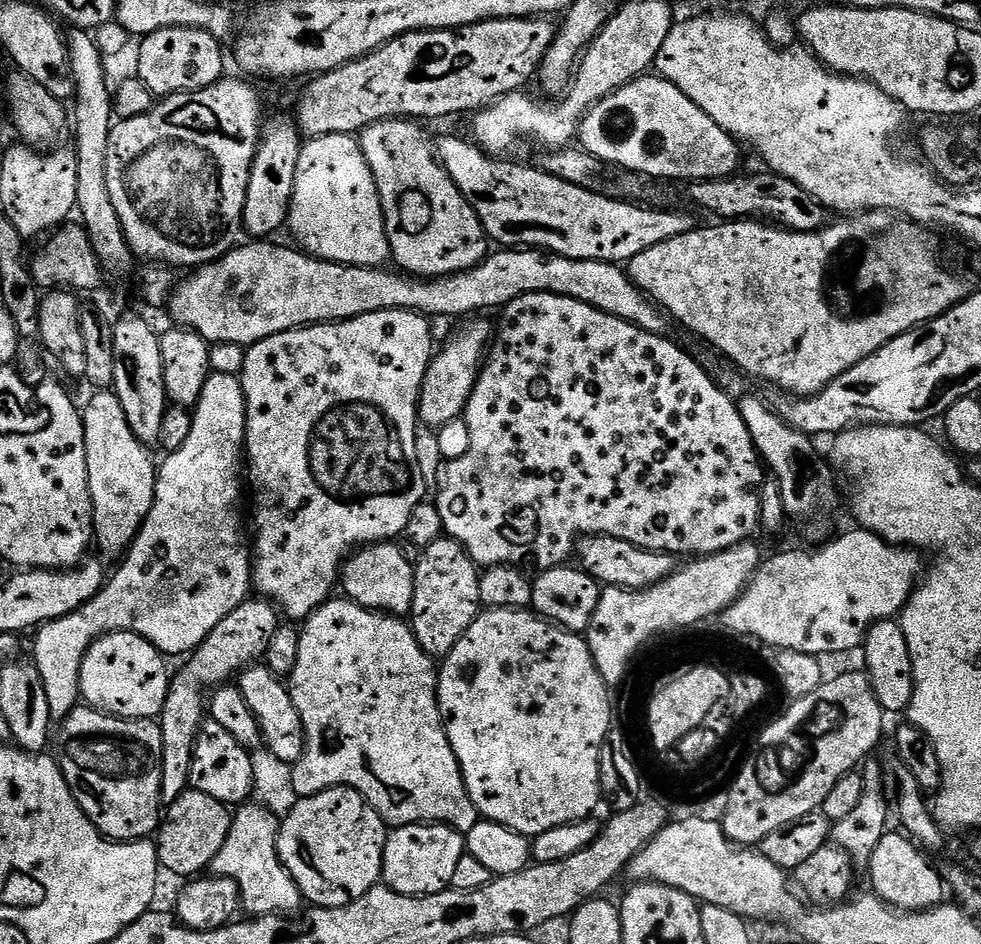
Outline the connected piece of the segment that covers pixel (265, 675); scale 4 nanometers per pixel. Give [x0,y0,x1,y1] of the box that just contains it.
[238,666,304,764]

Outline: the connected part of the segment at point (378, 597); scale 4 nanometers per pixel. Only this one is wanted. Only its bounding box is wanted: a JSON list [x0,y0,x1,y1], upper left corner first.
[342,542,416,617]

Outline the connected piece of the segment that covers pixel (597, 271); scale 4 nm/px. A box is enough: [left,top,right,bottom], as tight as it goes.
[166,238,670,346]

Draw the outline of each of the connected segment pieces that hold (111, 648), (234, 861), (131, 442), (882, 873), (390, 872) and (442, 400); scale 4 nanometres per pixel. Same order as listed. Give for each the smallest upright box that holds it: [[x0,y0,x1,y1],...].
[[79,632,170,720],[210,802,302,917],[82,390,158,558],[866,832,946,912],[382,822,465,896],[418,318,494,430]]

